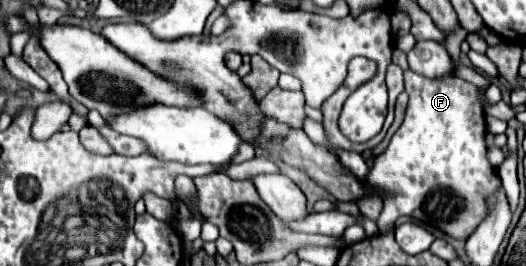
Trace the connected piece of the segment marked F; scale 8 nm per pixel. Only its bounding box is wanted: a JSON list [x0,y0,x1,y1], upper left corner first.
[366,68,500,240]

